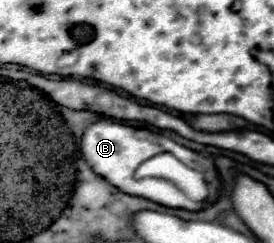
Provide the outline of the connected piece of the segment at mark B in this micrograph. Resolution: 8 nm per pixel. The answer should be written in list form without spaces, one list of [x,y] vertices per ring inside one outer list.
[[[102,117],[94,123],[90,123],[82,135],[82,141],[80,141],[80,149],[82,149],[82,155],[86,159],[86,163],[92,167],[92,171],[96,171],[100,177],[104,177],[106,181],[110,181],[114,187],[118,187],[120,191],[128,193],[128,195],[140,195],[140,197],[146,197],[146,199],[152,199],[160,205],[166,205],[166,207],[174,207],[174,209],[188,209],[188,211],[198,211],[202,209],[202,203],[194,203],[190,201],[180,189],[176,189],[172,183],[168,181],[162,181],[162,179],[144,179],[144,181],[138,181],[134,179],[134,171],[140,163],[144,163],[146,159],[158,155],[160,151],[170,151],[174,153],[182,163],[186,163],[188,167],[200,171],[204,175],[204,179],[208,181],[208,187],[210,187],[210,199],[216,199],[218,197],[218,191],[220,191],[220,179],[216,175],[216,167],[214,167],[214,159],[210,157],[204,157],[184,145],[178,145],[176,141],[172,141],[170,137],[164,137],[162,133],[158,131],[152,131],[152,129],[146,129],[146,127],[132,127],[128,123],[120,123],[116,119],[110,119],[110,117]]]

